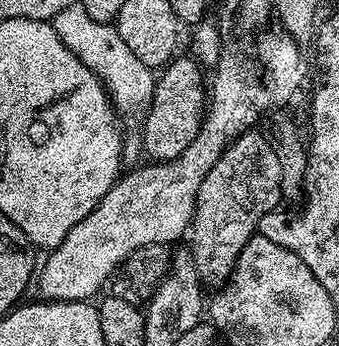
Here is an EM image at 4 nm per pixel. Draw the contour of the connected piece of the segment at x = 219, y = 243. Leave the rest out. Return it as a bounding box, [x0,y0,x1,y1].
[189,133,284,288]

